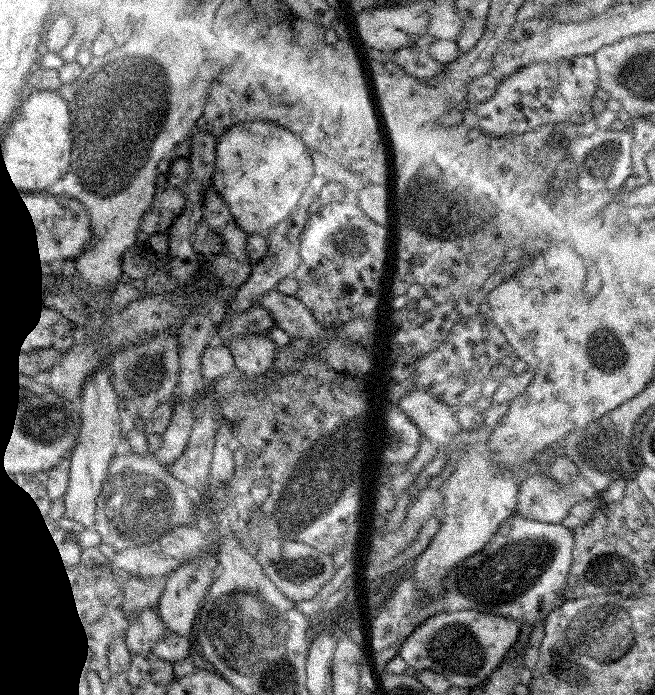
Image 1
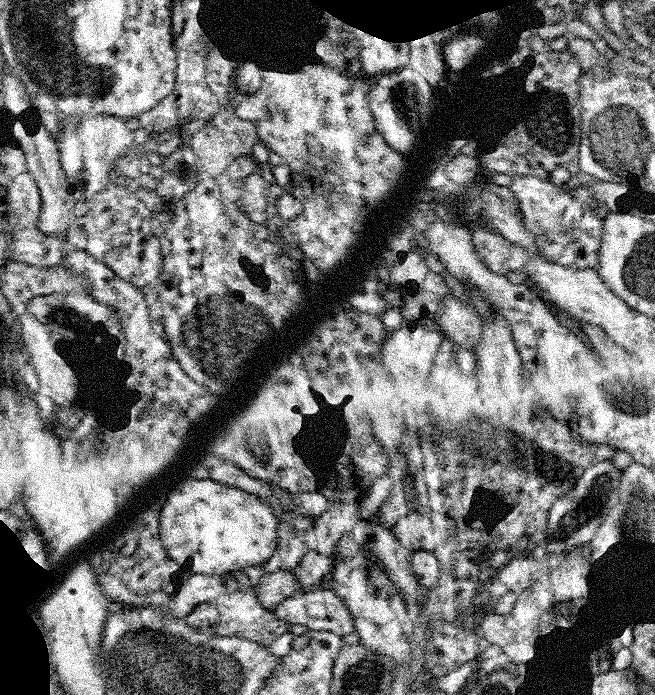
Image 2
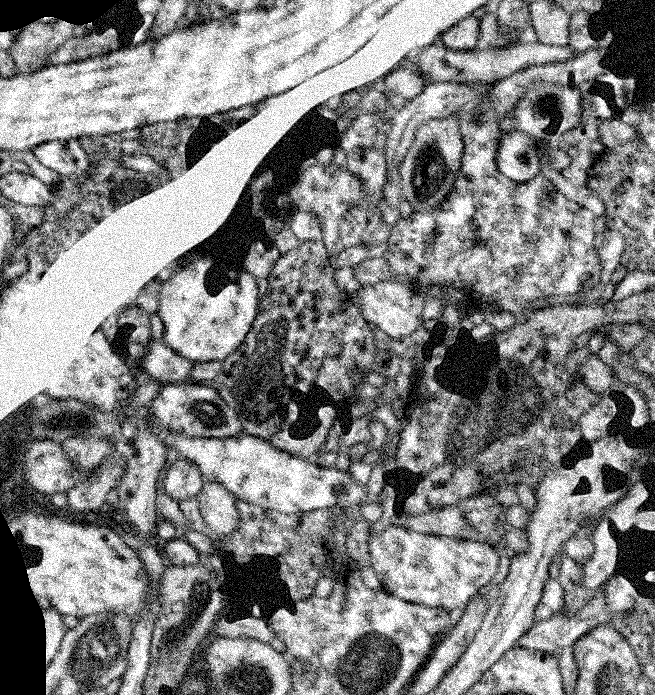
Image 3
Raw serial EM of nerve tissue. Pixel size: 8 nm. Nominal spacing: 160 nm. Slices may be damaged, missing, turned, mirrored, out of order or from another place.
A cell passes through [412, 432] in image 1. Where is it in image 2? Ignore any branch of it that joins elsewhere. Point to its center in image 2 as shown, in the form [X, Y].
[406, 358]

